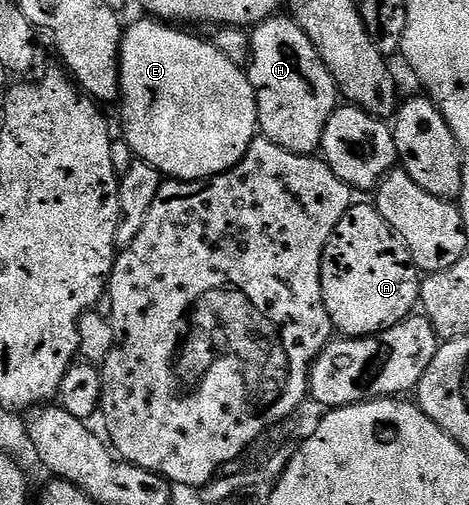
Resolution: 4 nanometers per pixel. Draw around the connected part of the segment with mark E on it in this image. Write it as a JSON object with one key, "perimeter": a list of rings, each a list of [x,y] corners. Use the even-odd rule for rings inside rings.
{"perimeter":[[[143,17],[132,28],[123,32],[120,40],[120,97],[118,108],[124,114],[124,131],[122,138],[128,142],[133,156],[138,159],[145,159],[150,165],[154,165],[161,173],[161,176],[173,179],[208,179],[211,175],[221,175],[223,171],[228,171],[250,149],[250,145],[258,137],[258,105],[256,104],[256,94],[252,88],[251,81],[247,74],[238,65],[226,61],[222,53],[207,38],[199,39],[196,35],[187,35],[187,30],[176,25],[169,25],[164,21],[157,21],[152,17]]]}

